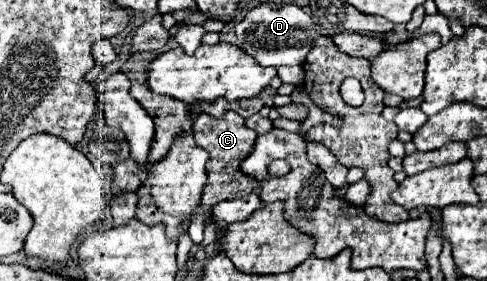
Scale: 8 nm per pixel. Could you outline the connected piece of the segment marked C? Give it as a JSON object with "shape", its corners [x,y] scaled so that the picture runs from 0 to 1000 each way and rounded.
{"shape":[[[466,399],[454,427],[441,427],[429,406],[409,406],[405,427],[396,434],[396,477],[409,520],[417,520],[429,541],[429,569],[425,569],[425,655],[417,669],[413,690],[413,726],[433,740],[446,719],[458,712],[478,712],[478,705],[503,705],[507,690],[515,690],[528,669],[528,641],[520,641],[515,626],[503,626],[491,605],[495,569],[507,555],[507,541],[515,541],[520,498],[528,484],[524,463],[511,463],[503,448],[503,427],[487,406],[487,399]]]}

